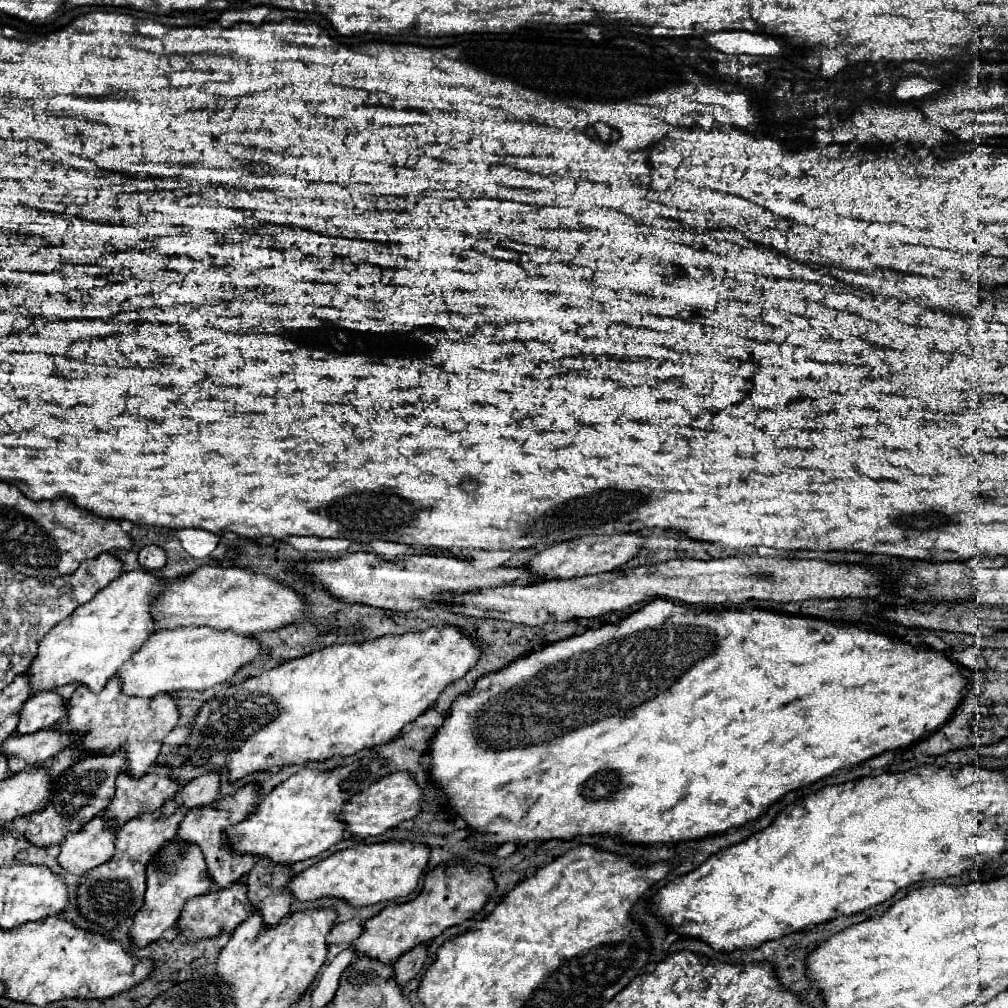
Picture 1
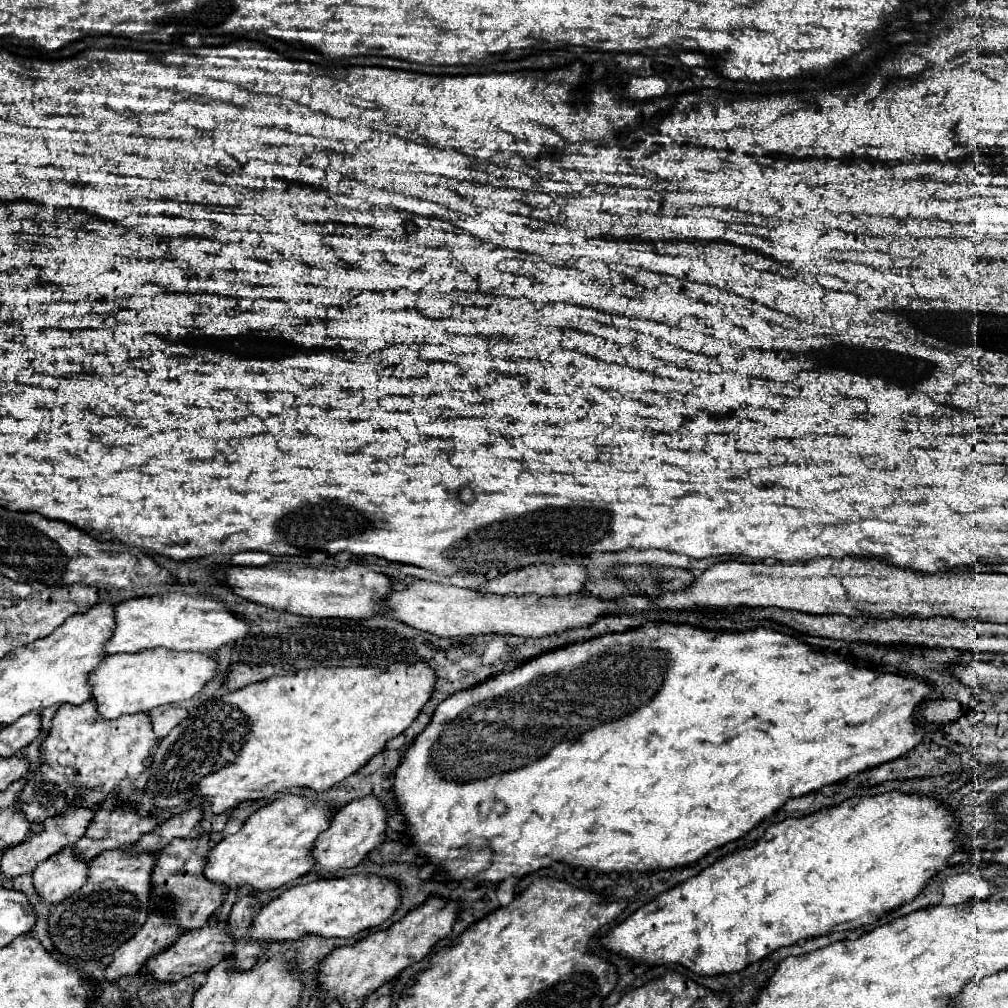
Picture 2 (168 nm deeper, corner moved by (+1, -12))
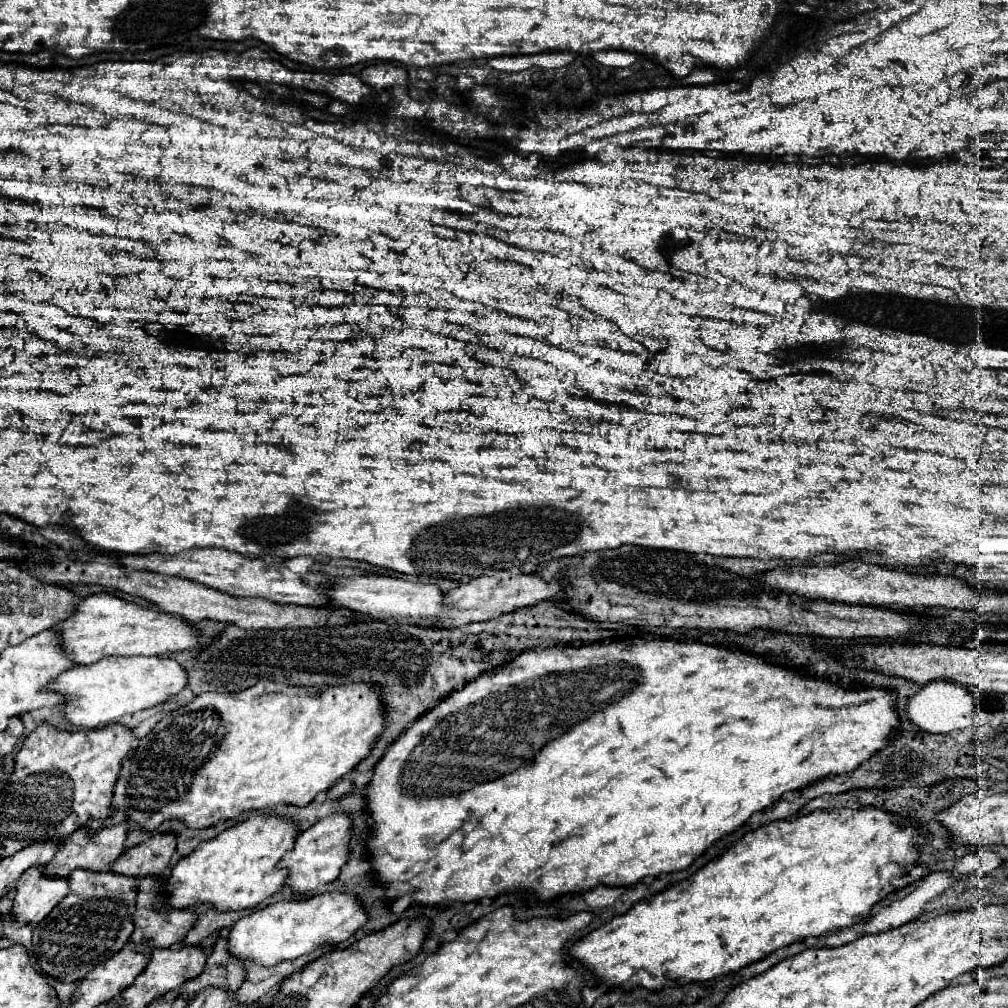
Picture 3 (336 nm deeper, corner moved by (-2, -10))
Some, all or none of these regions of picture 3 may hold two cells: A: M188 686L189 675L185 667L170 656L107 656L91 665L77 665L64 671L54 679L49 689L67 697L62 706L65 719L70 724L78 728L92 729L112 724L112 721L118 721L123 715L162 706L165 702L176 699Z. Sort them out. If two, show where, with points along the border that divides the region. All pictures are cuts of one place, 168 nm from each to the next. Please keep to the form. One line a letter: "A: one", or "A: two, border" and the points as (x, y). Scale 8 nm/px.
A: one

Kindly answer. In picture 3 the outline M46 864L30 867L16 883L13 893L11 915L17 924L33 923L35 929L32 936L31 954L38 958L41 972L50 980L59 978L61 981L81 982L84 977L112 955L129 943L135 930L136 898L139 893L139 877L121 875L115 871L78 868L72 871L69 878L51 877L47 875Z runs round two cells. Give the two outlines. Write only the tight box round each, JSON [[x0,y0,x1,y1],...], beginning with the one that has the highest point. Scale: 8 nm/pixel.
[[11,864,70,924],[31,868,139,983]]

